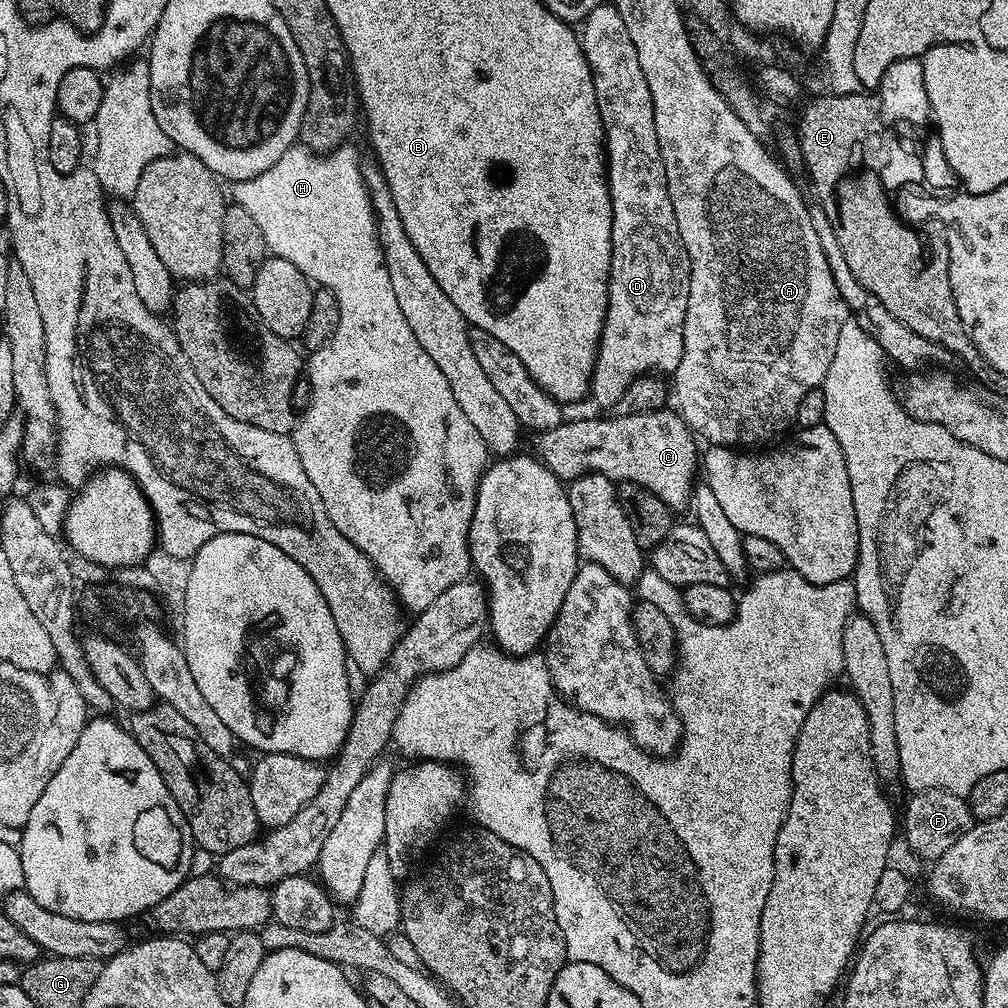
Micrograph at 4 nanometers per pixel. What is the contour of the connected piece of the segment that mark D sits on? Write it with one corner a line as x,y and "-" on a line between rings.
601,2
583,20
578,35
580,45
584,48
584,57
592,71
594,94
598,98
606,145
608,193
612,199
608,309
600,335
596,365
592,371
590,400
612,410
618,398
626,394
630,382
639,376
675,373
678,362
682,362
684,319
690,298
690,258
678,234
674,206
670,206
666,170
662,166
658,134
654,130
654,102
650,98
650,86
646,86
642,66
638,66
638,50
634,50
634,42
630,42
630,33
626,31
626,22
622,22
622,14
618,14
610,2

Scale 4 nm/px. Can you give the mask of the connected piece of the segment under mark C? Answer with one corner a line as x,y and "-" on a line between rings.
667,407
659,408
656,412
647,412
646,414
630,414
629,416
617,416
615,414
609,415
609,420
568,420
565,419
558,426
554,426
550,430
539,433
535,437
536,449
535,455
538,457
540,463
544,464
554,473
560,481
569,482
578,479
584,473
600,473
613,482
623,482
625,484
637,484
646,490
650,490
650,494
654,494
666,504
668,508
673,510
687,509
688,500
692,497
692,486
698,480
698,452
696,456
696,444
698,445
697,437
694,435
688,423
680,416
679,411
671,410
668,412

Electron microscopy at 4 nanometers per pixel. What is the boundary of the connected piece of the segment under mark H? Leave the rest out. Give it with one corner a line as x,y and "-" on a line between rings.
345,142
336,145
327,154
317,154
310,148
303,146
293,146
270,166
270,170
262,170
249,180
238,180
231,185
231,199
242,210
247,210
258,222
258,230
262,230
265,249
271,255
278,258
286,258
286,262
294,262
298,270
309,280
315,282
319,287
329,288
338,298
338,310
340,311
340,321
338,330
323,348
315,349
312,356
306,360
306,380
312,387
312,405
297,419
294,431
290,439
292,445
298,450
298,458
302,462
302,470
306,470
306,478
314,482
314,490
318,490
322,498
322,506
326,506
326,514
330,514
330,522
338,526
338,530
358,550
370,558
370,562
376,567
376,571
384,577
389,588
396,593
397,600
409,613
415,614
421,612
438,594
450,590
457,582
465,579
472,568
472,559
468,553
468,535
470,534
470,522
474,518
474,502
476,501
476,488
480,485
480,475
483,474
486,465
490,460
490,453
482,442
478,430
474,430
474,425
470,423
470,418
462,414
462,406
454,399
454,394
450,391
450,382
446,382
446,374
438,370
438,366
418,346
418,338
414,338
414,330
410,330
410,322
398,310
398,298
394,298
394,290
390,286
390,274
384,265
384,255
380,249
380,239
376,233
376,215
372,209
372,197
364,184
362,170
360,169
362,157
356,153
356,148
352,142

